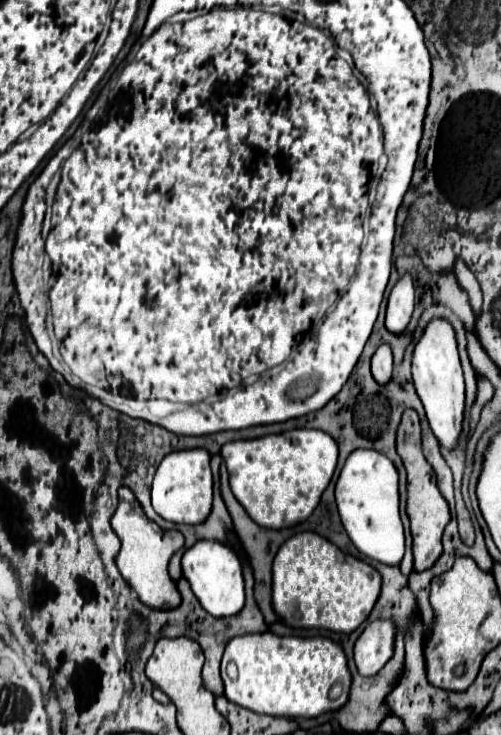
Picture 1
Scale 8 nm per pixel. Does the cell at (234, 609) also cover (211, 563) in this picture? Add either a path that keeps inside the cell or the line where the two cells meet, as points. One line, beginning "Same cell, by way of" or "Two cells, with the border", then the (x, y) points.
Same cell, by way of (225, 586)

